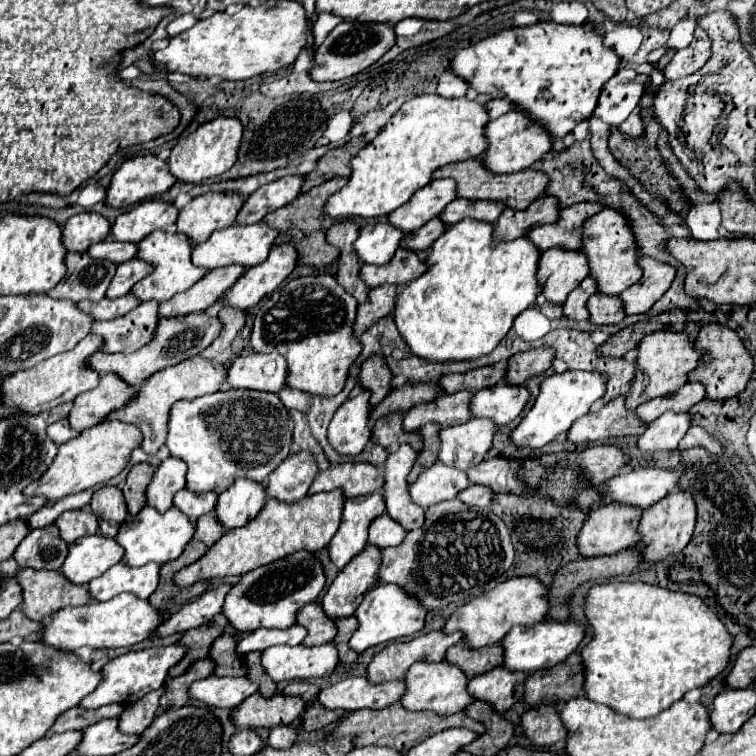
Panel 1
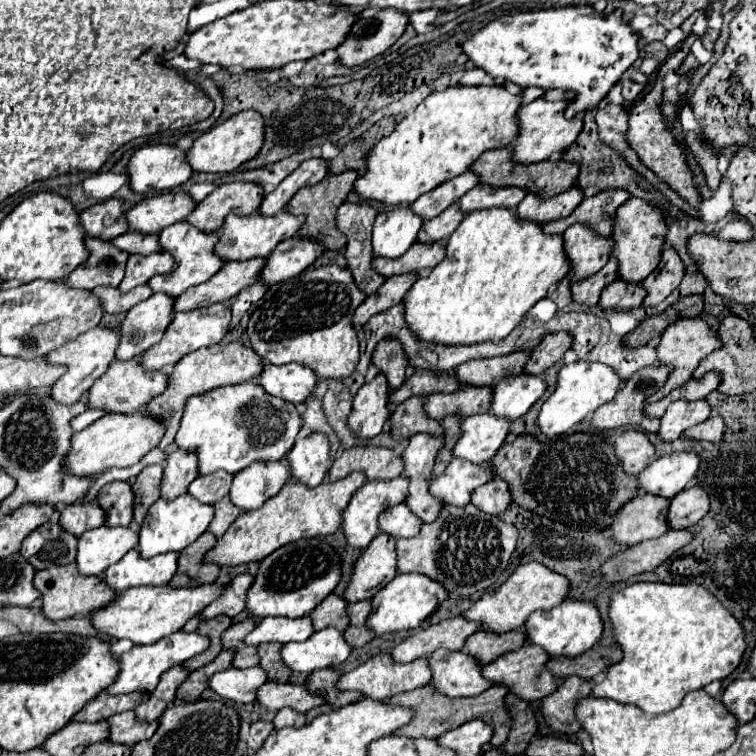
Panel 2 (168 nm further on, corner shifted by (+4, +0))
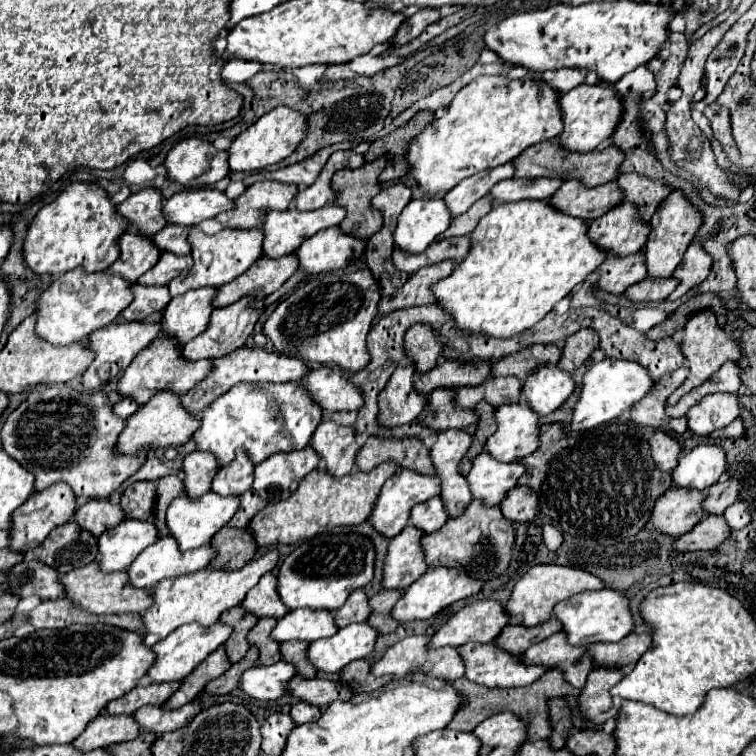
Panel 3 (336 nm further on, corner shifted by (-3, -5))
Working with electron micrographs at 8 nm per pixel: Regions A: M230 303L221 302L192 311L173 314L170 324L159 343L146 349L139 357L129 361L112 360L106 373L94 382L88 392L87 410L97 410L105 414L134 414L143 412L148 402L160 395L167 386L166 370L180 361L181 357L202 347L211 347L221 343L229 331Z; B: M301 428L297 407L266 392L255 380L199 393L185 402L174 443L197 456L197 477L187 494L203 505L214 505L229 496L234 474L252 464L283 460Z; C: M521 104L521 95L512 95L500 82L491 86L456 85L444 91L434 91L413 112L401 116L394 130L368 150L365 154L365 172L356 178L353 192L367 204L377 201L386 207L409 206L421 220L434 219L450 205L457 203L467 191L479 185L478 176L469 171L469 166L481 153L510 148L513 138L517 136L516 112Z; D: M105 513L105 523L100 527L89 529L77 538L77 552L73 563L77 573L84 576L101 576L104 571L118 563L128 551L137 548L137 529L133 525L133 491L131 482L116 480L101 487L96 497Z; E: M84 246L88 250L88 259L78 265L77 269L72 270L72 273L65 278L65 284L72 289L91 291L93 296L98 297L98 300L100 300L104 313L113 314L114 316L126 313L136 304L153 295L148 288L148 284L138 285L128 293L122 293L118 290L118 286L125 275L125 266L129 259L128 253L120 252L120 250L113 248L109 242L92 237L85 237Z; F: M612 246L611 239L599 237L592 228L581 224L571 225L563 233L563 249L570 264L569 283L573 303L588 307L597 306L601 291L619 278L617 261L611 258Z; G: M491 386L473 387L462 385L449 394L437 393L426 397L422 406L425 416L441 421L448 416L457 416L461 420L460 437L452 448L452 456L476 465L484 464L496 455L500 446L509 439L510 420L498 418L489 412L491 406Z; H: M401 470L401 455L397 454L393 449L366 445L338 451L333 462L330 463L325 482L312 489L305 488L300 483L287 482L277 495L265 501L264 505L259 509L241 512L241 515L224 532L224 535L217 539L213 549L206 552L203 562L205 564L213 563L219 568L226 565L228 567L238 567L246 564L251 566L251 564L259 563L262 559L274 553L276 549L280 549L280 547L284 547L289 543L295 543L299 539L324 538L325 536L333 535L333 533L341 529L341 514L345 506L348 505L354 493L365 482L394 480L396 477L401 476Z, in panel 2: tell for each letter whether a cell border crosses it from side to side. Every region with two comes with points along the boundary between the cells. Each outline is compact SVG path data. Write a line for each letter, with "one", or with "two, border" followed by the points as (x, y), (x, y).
A: two, border (138, 357), (138, 363), (141, 368), (165, 371)
B: two, border (197, 476), (210, 474), (215, 471), (228, 472), (232, 476)
C: two, border (468, 171), (448, 178), (430, 191), (418, 196), (408, 205)
D: two, border (102, 524), (108, 526), (131, 526)
E: two, border (117, 288), (109, 285), (98, 285), (90, 290)
F: two, border (611, 258), (596, 272), (571, 284)
G: two, border (488, 412), (476, 413), (461, 420)
H: two, border (326, 481), (333, 482), (353, 471), (359, 471), (364, 476), (365, 481)

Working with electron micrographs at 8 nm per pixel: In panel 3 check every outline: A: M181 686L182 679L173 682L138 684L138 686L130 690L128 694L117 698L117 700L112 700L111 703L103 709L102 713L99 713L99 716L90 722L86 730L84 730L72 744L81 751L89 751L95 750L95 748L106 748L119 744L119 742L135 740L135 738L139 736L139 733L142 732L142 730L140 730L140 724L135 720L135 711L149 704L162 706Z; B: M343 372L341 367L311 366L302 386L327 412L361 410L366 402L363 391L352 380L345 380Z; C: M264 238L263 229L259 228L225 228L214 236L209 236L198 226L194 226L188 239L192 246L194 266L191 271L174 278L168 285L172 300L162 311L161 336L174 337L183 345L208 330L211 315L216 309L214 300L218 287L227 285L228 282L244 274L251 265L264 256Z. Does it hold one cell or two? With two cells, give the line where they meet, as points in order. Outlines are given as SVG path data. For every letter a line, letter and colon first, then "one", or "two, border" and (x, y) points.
A: two, border (102, 713), (131, 713), (133, 715)
B: one
C: two, border (217, 287), (215, 285), (207, 285), (201, 288), (189, 289), (178, 296), (172, 297)

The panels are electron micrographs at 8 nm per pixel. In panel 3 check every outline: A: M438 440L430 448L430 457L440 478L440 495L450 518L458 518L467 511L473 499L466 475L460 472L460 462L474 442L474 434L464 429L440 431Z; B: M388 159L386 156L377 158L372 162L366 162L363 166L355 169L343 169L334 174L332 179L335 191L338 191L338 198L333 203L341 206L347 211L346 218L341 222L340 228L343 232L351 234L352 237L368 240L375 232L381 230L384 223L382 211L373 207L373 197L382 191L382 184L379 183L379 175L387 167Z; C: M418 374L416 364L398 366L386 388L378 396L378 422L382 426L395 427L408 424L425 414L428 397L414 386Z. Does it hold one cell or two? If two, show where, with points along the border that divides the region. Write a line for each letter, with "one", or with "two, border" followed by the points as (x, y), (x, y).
A: one
B: one
C: one

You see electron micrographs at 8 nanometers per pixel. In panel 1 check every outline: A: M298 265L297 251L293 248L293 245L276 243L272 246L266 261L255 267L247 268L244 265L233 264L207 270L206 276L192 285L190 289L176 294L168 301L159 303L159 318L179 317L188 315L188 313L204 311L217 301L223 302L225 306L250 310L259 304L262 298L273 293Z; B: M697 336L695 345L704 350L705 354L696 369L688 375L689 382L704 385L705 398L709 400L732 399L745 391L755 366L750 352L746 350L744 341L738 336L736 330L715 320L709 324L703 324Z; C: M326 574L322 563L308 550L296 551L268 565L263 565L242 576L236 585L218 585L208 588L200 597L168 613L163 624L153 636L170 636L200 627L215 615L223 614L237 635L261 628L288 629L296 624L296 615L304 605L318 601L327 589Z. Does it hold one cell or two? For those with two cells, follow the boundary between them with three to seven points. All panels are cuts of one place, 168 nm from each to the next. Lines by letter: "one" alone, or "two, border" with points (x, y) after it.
A: two, border (246, 267), (233, 284), (220, 300)
B: one
C: two, border (233, 586), (225, 595), (221, 613)

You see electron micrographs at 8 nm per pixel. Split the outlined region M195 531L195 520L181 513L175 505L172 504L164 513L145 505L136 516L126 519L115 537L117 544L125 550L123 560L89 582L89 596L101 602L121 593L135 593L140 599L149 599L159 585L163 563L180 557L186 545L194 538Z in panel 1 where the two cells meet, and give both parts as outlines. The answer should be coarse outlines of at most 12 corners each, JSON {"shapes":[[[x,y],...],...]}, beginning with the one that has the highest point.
{"shapes":[[[145,505],[115,541],[129,568],[182,555],[195,520]],[[122,560],[89,582],[103,602],[121,593],[147,600],[161,565],[129,568]]]}

